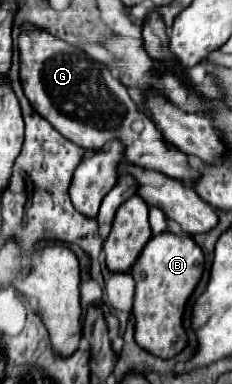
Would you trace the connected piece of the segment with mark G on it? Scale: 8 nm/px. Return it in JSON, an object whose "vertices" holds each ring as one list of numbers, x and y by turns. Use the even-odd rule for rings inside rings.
{"vertices":[[30,25,20,31,18,49,24,95,32,107,66,139,88,151,100,151,106,141,120,139,128,163,160,171,186,185,194,185,200,179,200,171,190,167,188,155,162,139,162,133,156,129,154,121,136,107,128,95,128,89,104,63,94,61,82,49,52,37,48,31]]}

